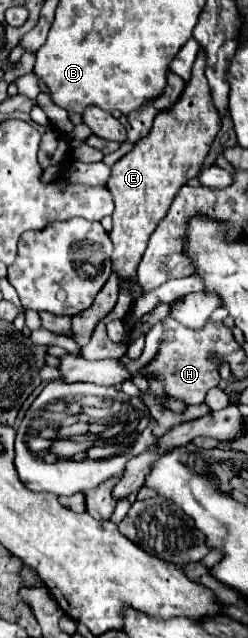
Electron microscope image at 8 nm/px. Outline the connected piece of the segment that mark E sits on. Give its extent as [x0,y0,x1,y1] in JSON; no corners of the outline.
[107,48,221,280]

